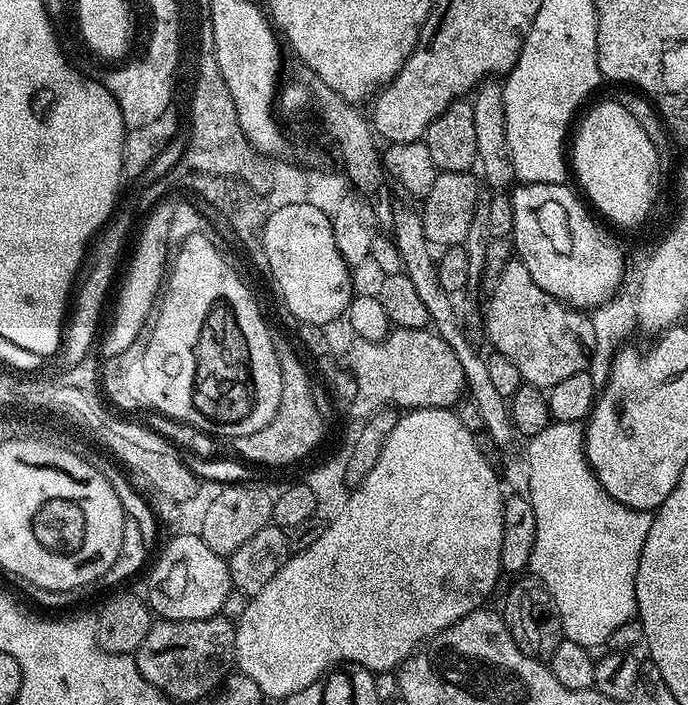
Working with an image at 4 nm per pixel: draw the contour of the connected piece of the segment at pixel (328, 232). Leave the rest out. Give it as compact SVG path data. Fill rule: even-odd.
M290 205L271 213L265 228L266 258L269 259L268 272L276 279L280 287L280 296L284 304L297 316L297 321L328 324L343 317L348 311L348 304L353 298L352 276L350 265L344 260L335 242L334 230L326 214L310 205Z

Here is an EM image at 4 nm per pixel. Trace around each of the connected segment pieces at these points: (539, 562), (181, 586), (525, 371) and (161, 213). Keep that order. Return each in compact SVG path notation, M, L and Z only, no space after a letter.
M553 422L546 430L542 430L542 434L531 437L527 444L530 482L526 492L536 515L536 541L528 568L531 575L552 595L554 611L560 617L563 635L584 648L596 650L599 644L607 645L610 634L614 634L622 622L637 615L638 562L646 534L650 534L653 513L627 508L625 504L610 498L588 465L588 458L584 454L584 428L580 424Z
M199 534L176 536L160 552L148 576L146 603L157 617L166 620L201 620L219 616L226 594L234 591L228 561L214 554Z
M519 258L508 261L498 278L498 286L487 297L488 309L484 312L484 328L488 331L488 340L495 351L506 354L514 366L518 366L518 374L522 374L524 383L533 384L545 390L553 388L562 378L570 378L570 374L588 371L592 363L592 351L595 348L594 326L591 315L556 300L534 278L530 278L530 270Z
M162 202L157 203L143 219L145 221L136 242L136 250L128 264L123 285L120 288L120 297L116 300L116 313L112 316L112 325L109 326L105 336L103 333L102 343L99 345L99 348L101 347L99 355L105 361L122 354L124 350L129 350L130 346L133 346L142 336L153 315L154 305L161 295L170 256L169 230L172 221L172 213L164 205L165 203Z

